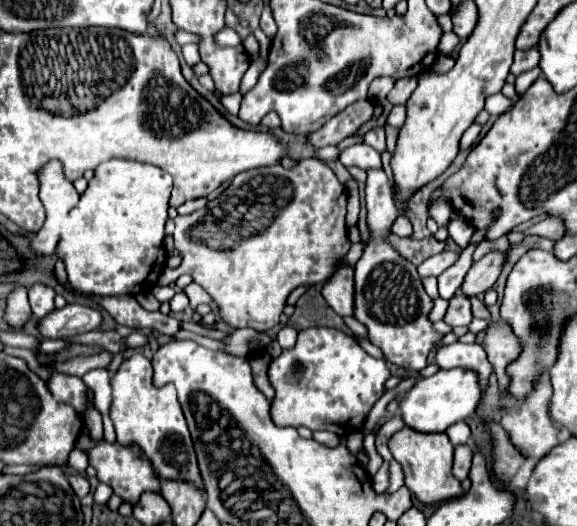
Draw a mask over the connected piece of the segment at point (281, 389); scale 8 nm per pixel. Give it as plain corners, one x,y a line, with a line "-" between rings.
308,328
298,332
298,342
292,350
284,350
280,358
272,360
268,378
276,390
270,412
278,426
306,426
310,430
330,430
338,436
346,436
362,428
366,414
384,392
384,382
390,378
390,370
382,360
366,354
352,336
334,328

